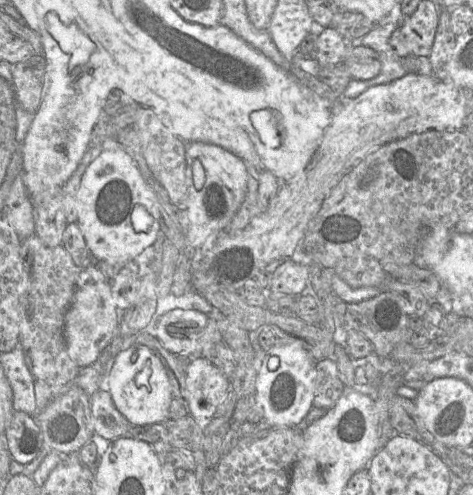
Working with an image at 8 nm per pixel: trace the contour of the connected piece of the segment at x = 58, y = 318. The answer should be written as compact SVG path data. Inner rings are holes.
M36 233L21 240L20 256L27 273L27 293L19 328L26 364L36 380L42 380L51 386L69 385L81 368L69 355L64 324L82 268L74 263L63 245L49 247Z

